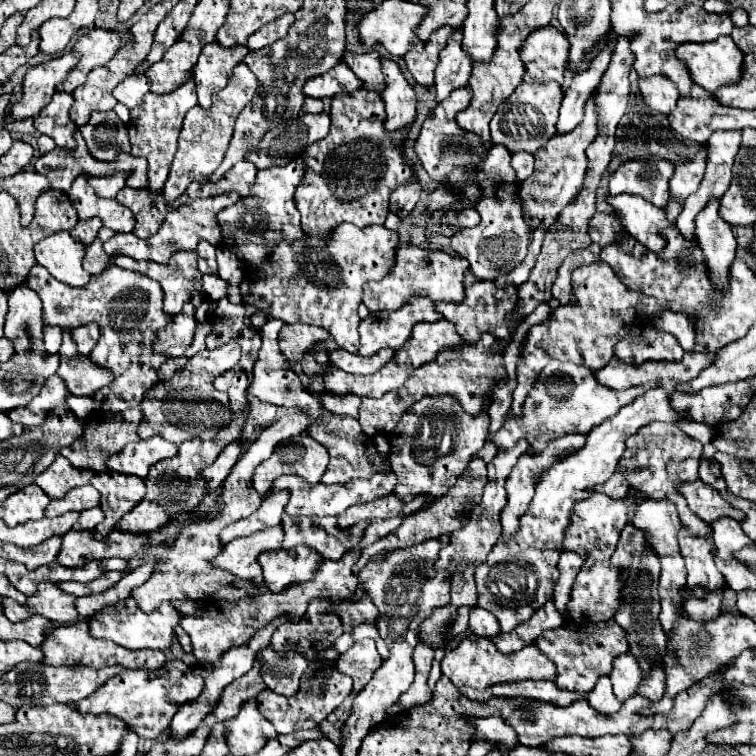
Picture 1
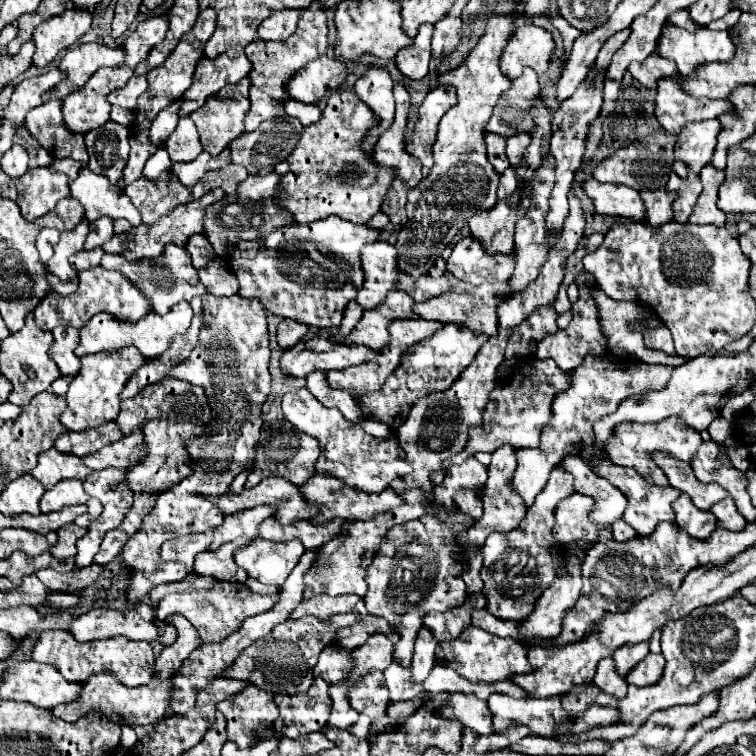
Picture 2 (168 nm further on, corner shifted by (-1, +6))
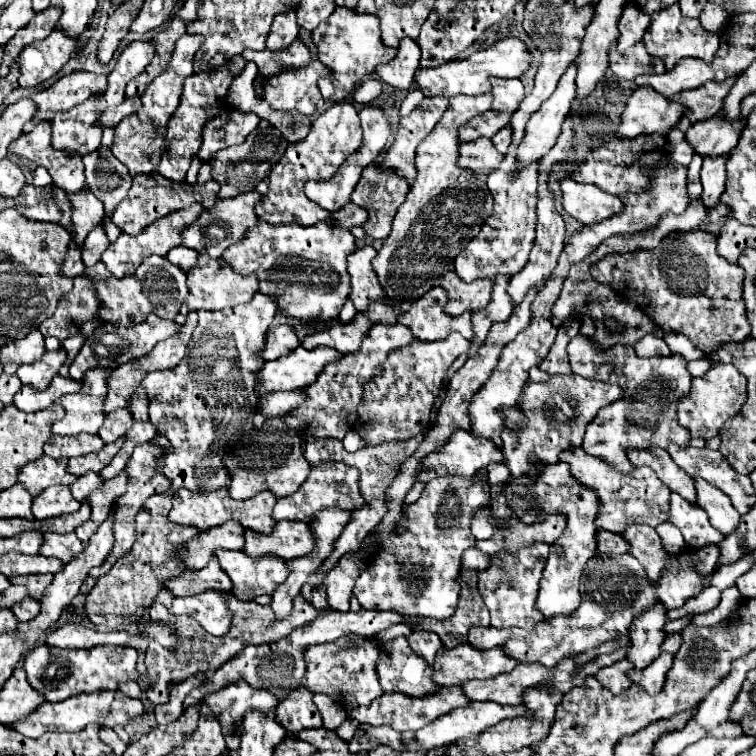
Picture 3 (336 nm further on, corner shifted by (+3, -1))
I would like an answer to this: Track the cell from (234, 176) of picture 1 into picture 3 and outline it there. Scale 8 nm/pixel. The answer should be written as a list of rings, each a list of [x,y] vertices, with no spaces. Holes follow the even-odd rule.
[[[157,173],[137,175],[137,177],[133,177],[133,187],[131,187],[129,195],[115,209],[113,223],[117,227],[121,227],[121,231],[125,231],[129,235],[137,235],[149,223],[153,223],[153,221],[157,221],[157,219],[161,219],[161,217],[165,217],[165,215],[169,215],[173,211],[189,207],[191,203],[199,203],[205,209],[211,209],[215,205],[215,201],[217,201],[217,193],[219,193],[219,185],[215,181],[207,181],[207,183],[203,183],[203,187],[199,187],[199,185],[191,187],[191,185],[183,185],[183,183],[163,179]]]

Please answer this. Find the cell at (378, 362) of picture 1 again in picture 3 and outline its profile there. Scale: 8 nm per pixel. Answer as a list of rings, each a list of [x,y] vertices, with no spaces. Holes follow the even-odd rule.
[[[297,347],[295,351],[291,351],[289,355],[283,355],[275,361],[267,361],[263,363],[263,371],[259,371],[259,395],[261,393],[269,393],[269,391],[295,391],[295,389],[301,389],[309,383],[313,383],[319,375],[319,371],[323,371],[323,367],[327,363],[331,363],[333,359],[341,357],[339,351],[333,351],[329,347],[315,347],[311,351],[303,349],[303,347]]]

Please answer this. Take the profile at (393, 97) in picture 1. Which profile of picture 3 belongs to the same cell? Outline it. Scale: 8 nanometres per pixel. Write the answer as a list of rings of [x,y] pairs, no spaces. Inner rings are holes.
[[[369,165],[351,193],[351,203],[367,209],[369,219],[363,223],[363,229],[373,239],[387,239],[391,231],[391,221],[397,213],[397,207],[405,201],[409,185],[405,179],[399,179],[393,171],[381,171],[381,167]]]

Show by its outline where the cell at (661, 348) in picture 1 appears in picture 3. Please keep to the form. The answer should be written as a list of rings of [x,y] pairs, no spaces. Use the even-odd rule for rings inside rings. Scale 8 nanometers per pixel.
[[[645,335],[645,337],[643,337],[637,345],[633,345],[633,347],[635,347],[635,353],[637,353],[639,357],[655,357],[655,355],[659,355],[659,357],[669,357],[669,355],[671,355],[667,343],[665,343],[663,339],[659,339],[657,335]]]

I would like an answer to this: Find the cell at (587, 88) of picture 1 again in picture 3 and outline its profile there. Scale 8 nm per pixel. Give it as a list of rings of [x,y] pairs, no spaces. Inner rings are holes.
[[[629,3],[623,11],[621,21],[619,21],[617,49],[625,51],[631,45],[639,43],[643,39],[643,35],[647,33],[649,25],[651,25],[651,17],[637,3]]]

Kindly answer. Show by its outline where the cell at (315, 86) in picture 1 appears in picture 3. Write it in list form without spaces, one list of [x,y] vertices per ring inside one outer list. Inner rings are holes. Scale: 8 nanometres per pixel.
[[[317,59],[307,67],[291,67],[291,71],[279,71],[263,85],[263,99],[279,111],[299,111],[303,115],[317,117],[325,111],[325,101],[319,93],[317,81],[329,69]]]

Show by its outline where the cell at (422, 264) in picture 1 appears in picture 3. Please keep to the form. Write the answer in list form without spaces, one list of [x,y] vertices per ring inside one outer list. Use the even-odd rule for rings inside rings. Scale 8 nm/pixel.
[[[365,245],[361,249],[355,249],[347,257],[347,273],[351,275],[349,299],[353,301],[357,311],[367,311],[369,303],[373,301],[389,303],[389,299],[383,295],[383,289],[371,269],[371,259],[375,255],[377,251],[371,245]]]

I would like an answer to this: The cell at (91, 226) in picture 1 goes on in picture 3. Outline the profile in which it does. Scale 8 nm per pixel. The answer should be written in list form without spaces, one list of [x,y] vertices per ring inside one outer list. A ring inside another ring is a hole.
[[[99,225],[87,235],[87,239],[83,243],[83,263],[85,263],[85,267],[91,267],[91,265],[99,263],[103,251],[107,247],[109,247],[109,239],[107,239],[103,227]]]

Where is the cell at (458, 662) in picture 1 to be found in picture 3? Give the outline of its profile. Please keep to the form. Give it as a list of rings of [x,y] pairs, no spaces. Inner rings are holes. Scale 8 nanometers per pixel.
[[[469,643],[457,645],[455,649],[441,647],[433,663],[433,679],[443,687],[453,687],[467,679],[491,679],[509,673],[515,665],[517,661],[507,657],[499,647],[489,651],[479,651]]]

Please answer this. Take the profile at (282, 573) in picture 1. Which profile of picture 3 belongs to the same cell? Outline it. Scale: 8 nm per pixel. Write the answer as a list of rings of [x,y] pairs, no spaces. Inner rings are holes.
[[[217,549],[215,557],[233,583],[231,593],[241,601],[251,601],[259,595],[273,593],[275,587],[289,575],[287,561],[279,557],[253,559],[243,551],[227,549]]]

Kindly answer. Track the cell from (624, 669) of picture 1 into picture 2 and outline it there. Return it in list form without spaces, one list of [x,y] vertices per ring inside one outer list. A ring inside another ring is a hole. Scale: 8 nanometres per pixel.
[[[649,642],[623,646],[613,654],[615,670],[619,672],[619,676],[627,676],[627,672],[631,672],[631,668],[635,668],[635,664],[639,664],[639,660],[643,660],[643,656],[647,654],[649,654]]]

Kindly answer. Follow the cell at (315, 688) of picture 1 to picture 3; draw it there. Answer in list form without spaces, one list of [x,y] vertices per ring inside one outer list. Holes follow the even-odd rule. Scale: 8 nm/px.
[[[297,687],[283,703],[279,703],[277,719],[289,733],[321,727],[321,715],[313,703],[313,693],[305,687]]]

